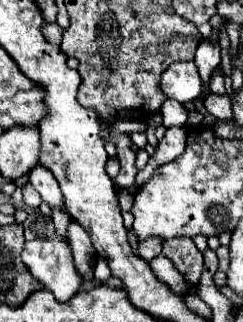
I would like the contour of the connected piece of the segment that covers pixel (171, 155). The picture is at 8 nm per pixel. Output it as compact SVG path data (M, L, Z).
M172 126L172 128L168 128L166 134L164 134L164 138L158 142L156 154L150 158L148 166L138 172L136 184L134 184L132 188L124 190L124 192L134 194L134 192L138 190L138 186L140 186L142 182L146 182L146 178L150 178L150 174L152 174L158 166L176 160L176 158L184 152L184 148L186 148L186 130L184 130L184 126Z

